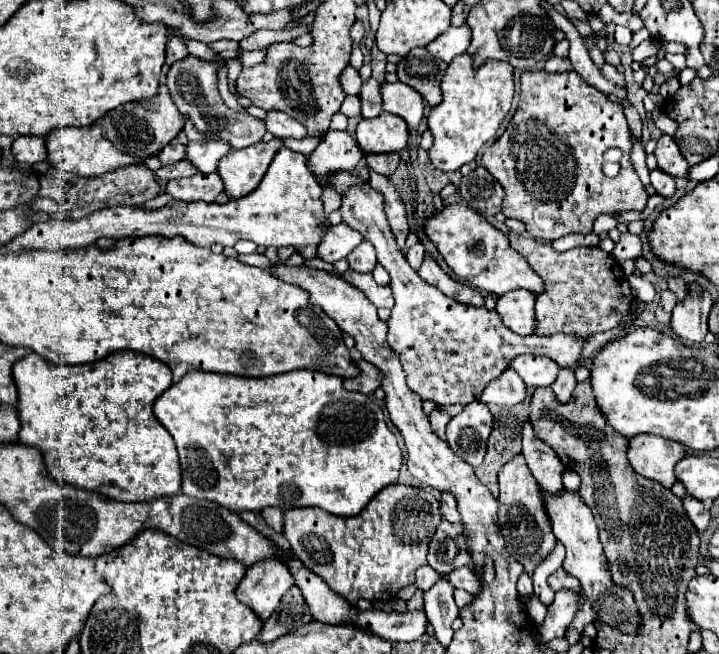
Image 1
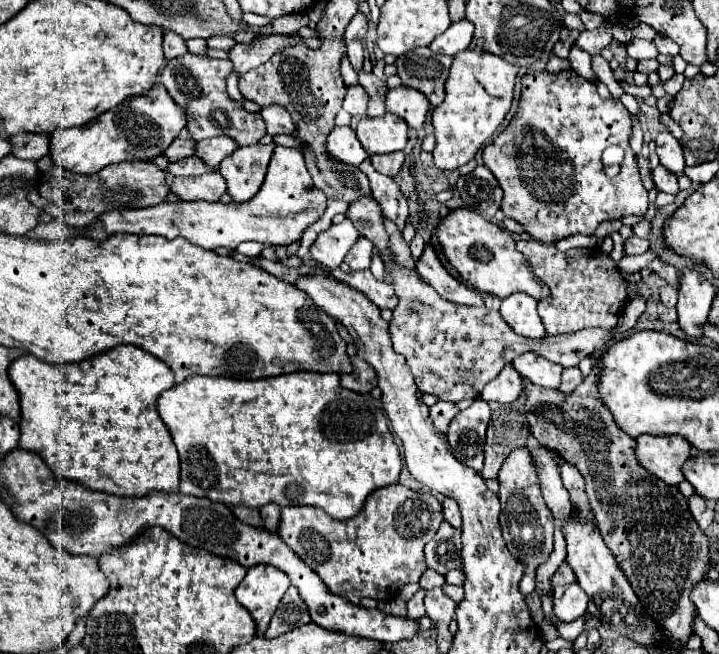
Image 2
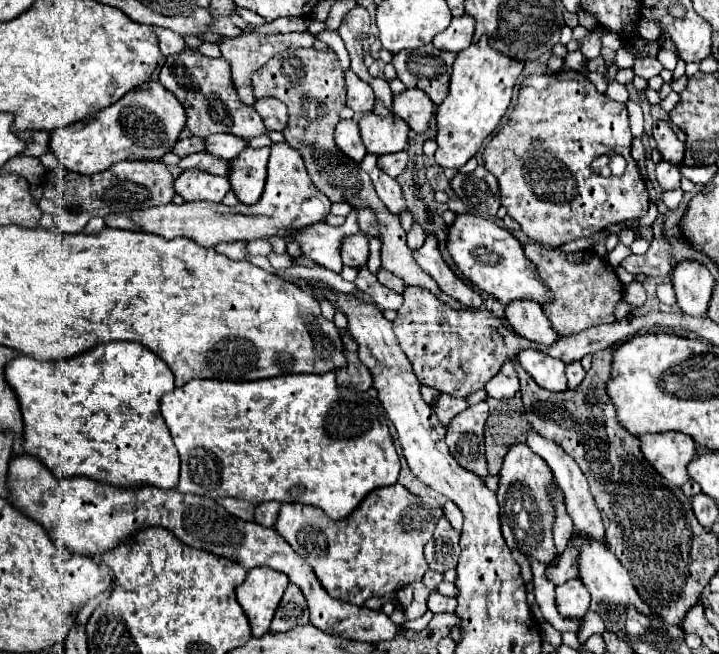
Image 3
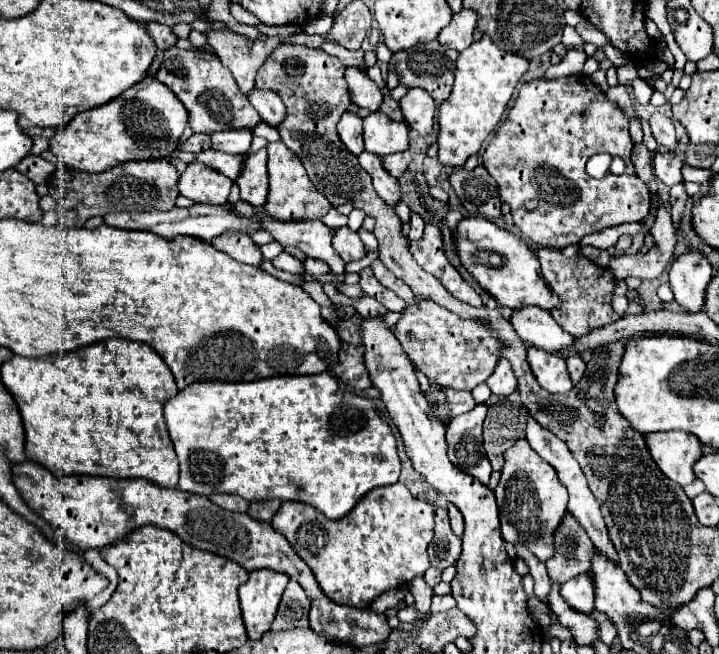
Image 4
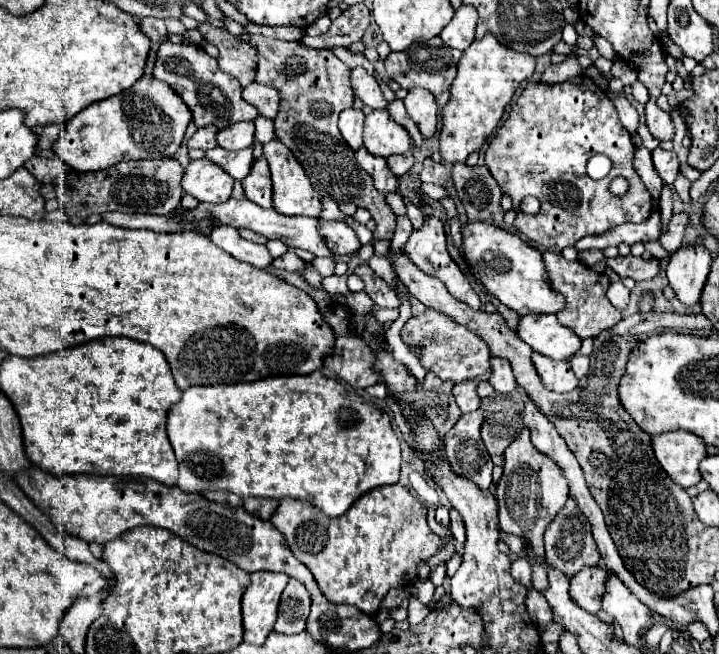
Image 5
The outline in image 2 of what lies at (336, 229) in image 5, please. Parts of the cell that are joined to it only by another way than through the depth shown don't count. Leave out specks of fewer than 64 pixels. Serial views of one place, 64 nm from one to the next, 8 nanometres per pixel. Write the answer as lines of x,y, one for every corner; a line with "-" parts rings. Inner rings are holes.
360,236
358,242
352,246
352,250
346,254
344,262
350,266
350,270
366,270
366,268
370,268
372,250
374,250
374,246
370,244
370,240

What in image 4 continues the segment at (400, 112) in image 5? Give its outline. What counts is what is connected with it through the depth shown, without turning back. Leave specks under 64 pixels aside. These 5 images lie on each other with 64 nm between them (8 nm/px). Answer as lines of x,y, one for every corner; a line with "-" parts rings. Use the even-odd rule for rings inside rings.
384,96
384,100
382,100
382,106
380,106
378,110
380,110
382,114
390,116
392,120
404,122
404,118
402,118
402,114
400,114
400,108
398,108
398,102
396,102
396,100
392,100
390,96

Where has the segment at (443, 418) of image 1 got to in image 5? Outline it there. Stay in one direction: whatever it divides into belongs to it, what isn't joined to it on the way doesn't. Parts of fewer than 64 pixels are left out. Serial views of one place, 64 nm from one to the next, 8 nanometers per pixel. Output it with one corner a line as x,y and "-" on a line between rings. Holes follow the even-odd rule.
486,372
484,376
480,376
476,380
468,380
464,384
454,386
454,400
456,400
456,404
458,404
458,408
462,412
472,412
472,410
476,410
480,406
480,398
476,394
476,386
482,380
488,380
488,376
490,376
490,372

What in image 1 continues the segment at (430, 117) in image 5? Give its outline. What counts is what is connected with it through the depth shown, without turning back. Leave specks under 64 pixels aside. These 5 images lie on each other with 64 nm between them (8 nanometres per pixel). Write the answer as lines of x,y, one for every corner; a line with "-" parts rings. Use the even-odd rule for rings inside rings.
382,82
380,96
382,96
382,110
404,118
410,130
414,130
420,124
424,116
424,100
414,88
402,82
394,82
394,84

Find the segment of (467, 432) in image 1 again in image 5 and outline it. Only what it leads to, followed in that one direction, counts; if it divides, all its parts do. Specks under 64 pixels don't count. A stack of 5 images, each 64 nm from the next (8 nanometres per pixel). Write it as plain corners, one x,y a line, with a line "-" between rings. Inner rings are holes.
484,410
462,414
452,430
444,436
446,458
454,472
460,472
462,478
472,480
482,490
488,490
492,484
492,460
480,438
480,426
484,420

